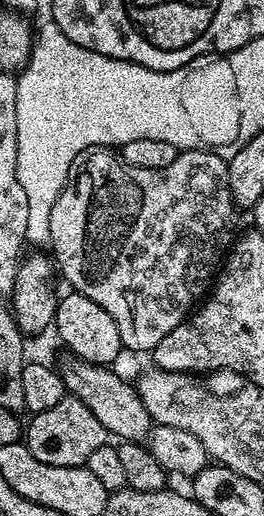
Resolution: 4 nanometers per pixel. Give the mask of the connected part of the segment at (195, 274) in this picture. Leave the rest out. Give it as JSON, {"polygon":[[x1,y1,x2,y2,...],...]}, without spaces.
{"polygon":[[110,147,89,148,75,161,67,185,53,202,49,248,55,251,62,279,64,276,70,287,85,298,93,298,117,322,128,353,154,353,157,342,192,315,196,305,208,295,236,239,237,205,231,197,228,161,219,156,222,155,215,150,183,150,165,170,141,170,141,166,129,166]]}

